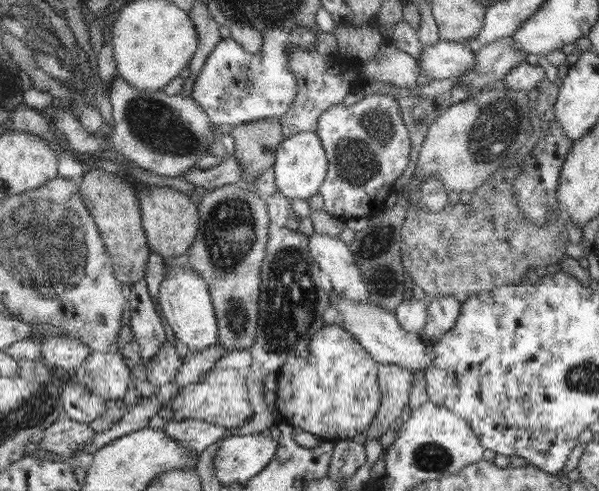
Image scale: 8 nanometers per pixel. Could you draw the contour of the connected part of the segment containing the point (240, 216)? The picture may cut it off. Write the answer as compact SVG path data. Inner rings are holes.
M241 183L212 188L202 197L199 205L201 216L198 238L191 246L188 265L196 269L208 283L217 314L219 344L229 350L247 350L255 344L260 312L261 266L267 255L269 239L269 206L256 190L249 190Z

